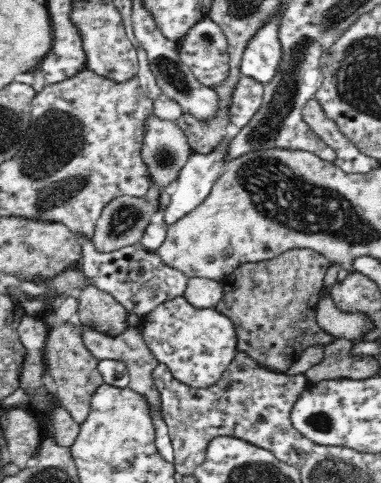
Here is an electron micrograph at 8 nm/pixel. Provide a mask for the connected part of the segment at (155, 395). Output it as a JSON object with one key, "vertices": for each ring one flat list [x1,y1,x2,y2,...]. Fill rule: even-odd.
{"vertices":[[78,323,78,326,81,327,81,333,83,333,83,341,85,345,95,357,98,359,108,358,108,359,121,359,127,363,127,370,130,374,130,381,128,385,135,389,136,391,142,392,152,410,156,410,161,419,163,418,163,405,161,405,161,393,159,389,155,387,152,379,152,370,158,365,157,357,155,353,151,351,151,347,147,345,141,332,135,327,131,326,129,330,126,330,125,333,120,334,116,337,108,337,99,332,95,332,93,329,89,329,87,326]]}

